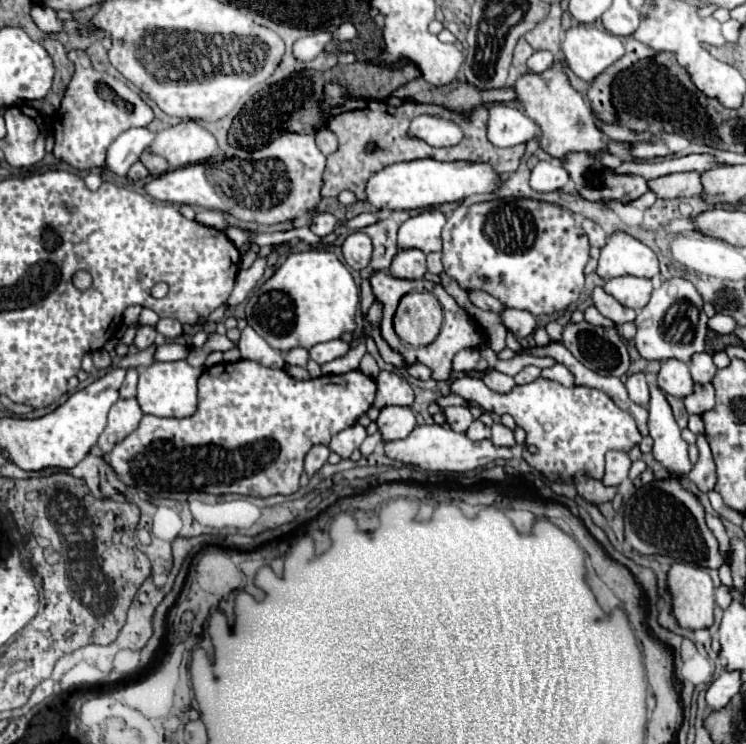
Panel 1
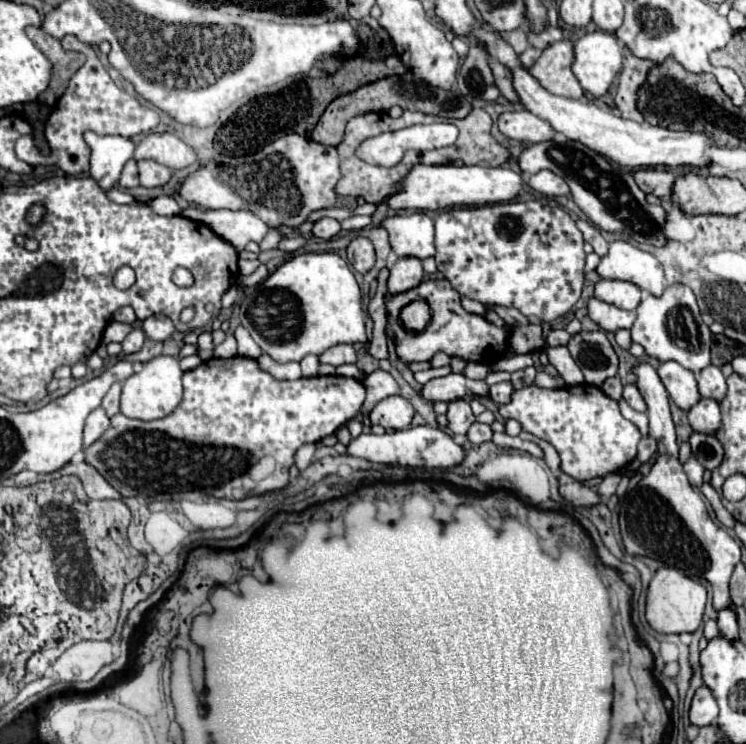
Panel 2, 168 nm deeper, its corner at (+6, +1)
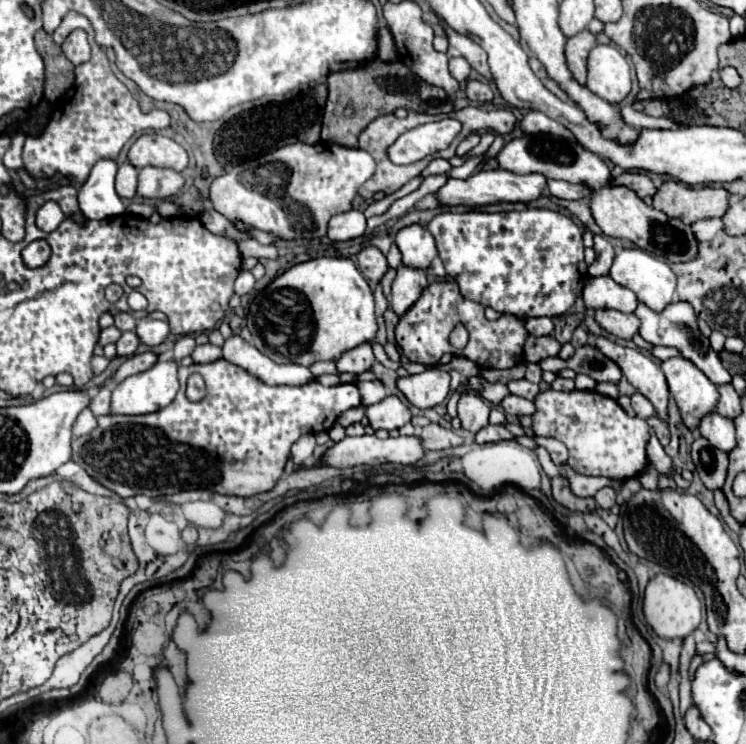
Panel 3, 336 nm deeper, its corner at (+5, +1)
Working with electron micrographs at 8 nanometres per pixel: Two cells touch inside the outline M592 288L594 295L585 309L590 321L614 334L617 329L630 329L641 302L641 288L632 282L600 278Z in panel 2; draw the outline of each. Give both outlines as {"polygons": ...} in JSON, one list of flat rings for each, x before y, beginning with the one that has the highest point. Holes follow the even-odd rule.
{"polygons":[[[599,278,592,288,598,300,623,310,636,311,641,302,641,288,632,282]],[[590,296,586,306,587,315,592,323,602,331,616,333,617,329,630,329,636,320,636,311,623,310,608,302]]]}

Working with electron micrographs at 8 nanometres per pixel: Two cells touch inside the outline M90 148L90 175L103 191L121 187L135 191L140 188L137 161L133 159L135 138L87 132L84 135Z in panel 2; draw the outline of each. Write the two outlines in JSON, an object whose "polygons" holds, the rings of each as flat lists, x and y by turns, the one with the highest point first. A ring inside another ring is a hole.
{"polygons":[[[87,132,84,135,90,148,90,175,103,191,118,185,121,171,133,159,135,138]],[[131,159,125,164,123,167,123,171,121,171,121,177,119,179,119,183,117,185,118,187,121,187,122,190,129,190,129,191,135,191,135,188,140,188,140,181,138,176,138,166,137,161,134,159]]]}

